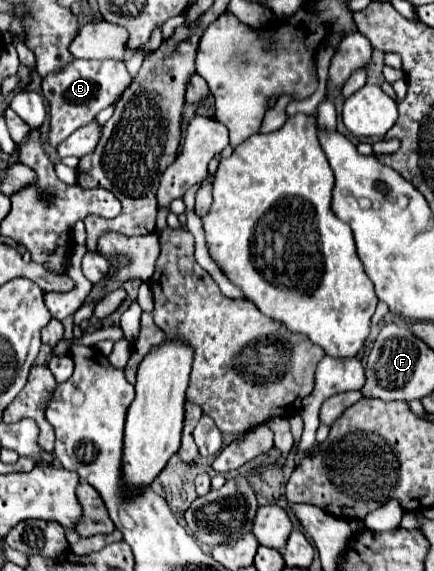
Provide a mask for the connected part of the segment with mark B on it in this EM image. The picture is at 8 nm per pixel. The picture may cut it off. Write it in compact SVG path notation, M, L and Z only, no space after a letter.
M76 59L70 65L66 65L62 71L46 77L46 81L42 81L42 93L48 99L48 113L50 113L50 127L46 135L48 145L56 147L62 143L62 139L70 137L74 129L88 125L98 111L116 103L130 83L132 77L126 71L124 61L116 61L116 59L106 59L106 61Z

